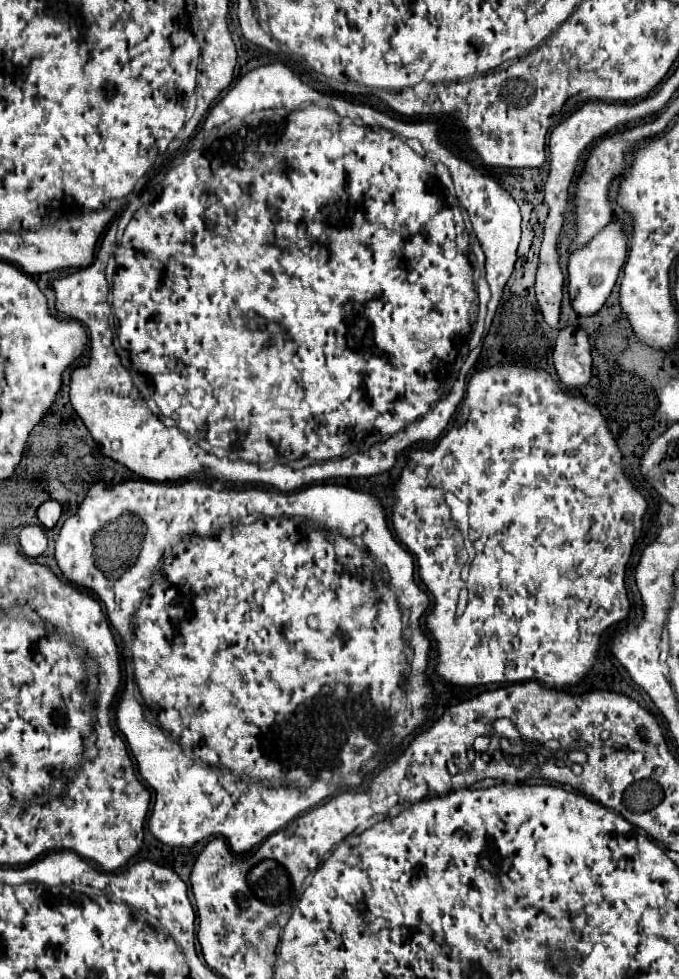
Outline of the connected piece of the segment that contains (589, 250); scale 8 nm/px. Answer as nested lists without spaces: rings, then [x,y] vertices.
[[[609,223],[605,229],[601,229],[597,233],[597,237],[587,247],[583,247],[581,251],[575,251],[569,257],[567,293],[569,293],[571,305],[577,315],[583,315],[583,317],[595,315],[603,307],[603,303],[607,301],[607,297],[617,281],[617,275],[619,275],[625,259],[627,259],[627,241],[625,241],[621,223]]]

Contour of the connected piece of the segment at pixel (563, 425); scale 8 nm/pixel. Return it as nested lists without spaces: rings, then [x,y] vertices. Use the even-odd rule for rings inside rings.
[[[505,363],[497,367],[483,369],[475,373],[467,387],[467,397],[459,405],[455,415],[455,425],[449,429],[437,445],[429,449],[419,449],[409,455],[409,463],[401,473],[395,487],[393,505],[393,527],[397,537],[405,547],[415,553],[421,581],[433,595],[433,613],[427,617],[427,627],[437,641],[437,673],[453,685],[483,685],[483,683],[517,683],[517,681],[541,681],[547,687],[565,689],[579,683],[593,667],[595,653],[599,647],[601,633],[613,623],[621,621],[629,613],[629,599],[625,591],[625,574],[633,551],[633,545],[641,533],[641,521],[647,511],[647,501],[633,487],[631,479],[621,469],[621,451],[615,437],[605,425],[603,415],[583,397],[569,395],[547,371],[531,369],[515,363]],[[453,493],[459,500],[468,503],[469,535],[475,557],[469,558],[465,549],[464,537],[451,517],[450,507],[445,505],[445,495]],[[460,591],[469,591],[469,603],[463,615],[457,617],[456,610]]]

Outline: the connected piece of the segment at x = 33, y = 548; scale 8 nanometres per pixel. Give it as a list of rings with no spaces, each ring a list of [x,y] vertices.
[[[27,525],[21,533],[19,533],[19,545],[21,545],[21,553],[27,557],[39,557],[45,549],[47,549],[47,537],[45,531],[37,525]]]

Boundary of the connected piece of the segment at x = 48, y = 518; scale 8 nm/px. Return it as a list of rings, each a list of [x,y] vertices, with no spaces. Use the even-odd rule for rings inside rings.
[[[45,501],[39,509],[37,509],[37,517],[39,517],[39,521],[41,521],[41,525],[43,527],[47,527],[47,529],[51,529],[51,527],[55,527],[57,525],[57,521],[59,521],[59,517],[61,517],[61,505],[57,503],[57,501]]]

